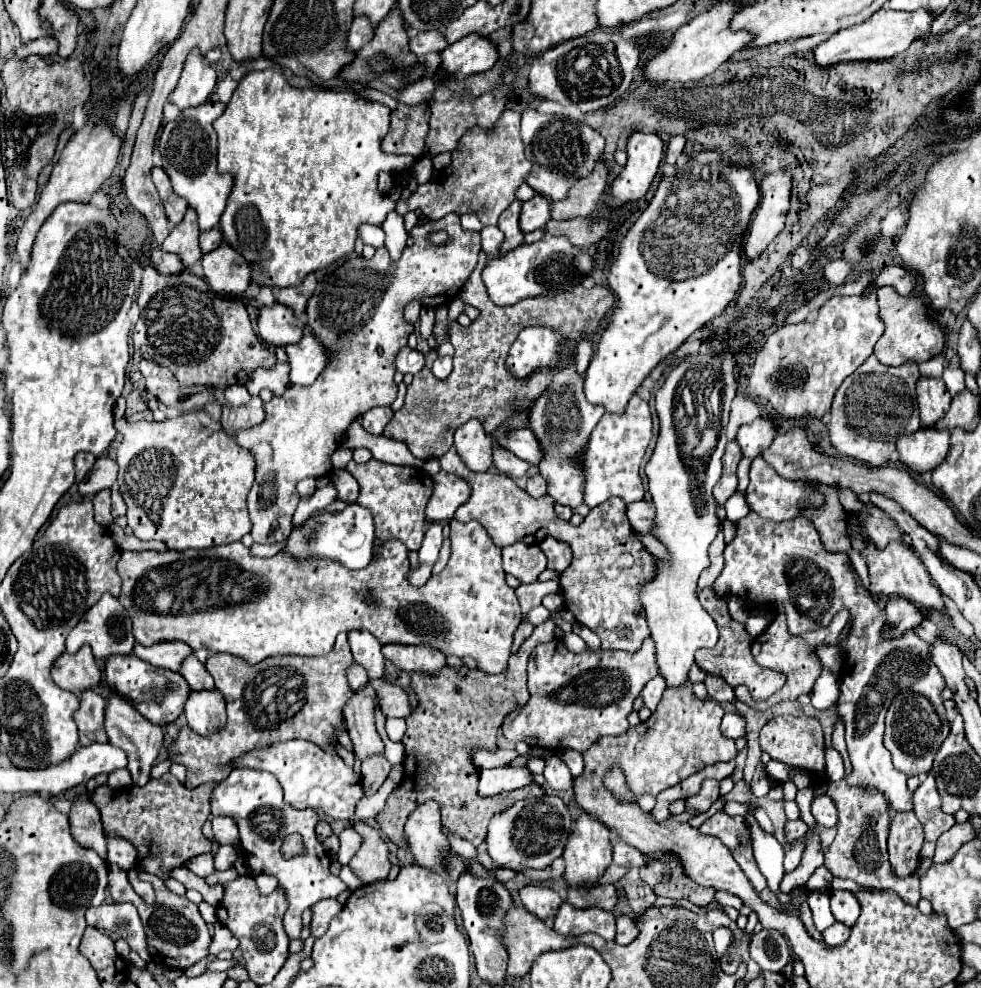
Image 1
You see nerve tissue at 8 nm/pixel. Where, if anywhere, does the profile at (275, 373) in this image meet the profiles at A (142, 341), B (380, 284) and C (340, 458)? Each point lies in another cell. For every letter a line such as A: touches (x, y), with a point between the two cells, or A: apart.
A: touches (256, 369)
B: touches (284, 392)
C: apart

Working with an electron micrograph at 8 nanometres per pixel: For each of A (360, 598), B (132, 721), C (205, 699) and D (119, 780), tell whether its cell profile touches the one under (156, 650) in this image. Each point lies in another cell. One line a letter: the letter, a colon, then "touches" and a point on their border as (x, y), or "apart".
A: touches (166, 641)
B: apart
C: apart
D: apart

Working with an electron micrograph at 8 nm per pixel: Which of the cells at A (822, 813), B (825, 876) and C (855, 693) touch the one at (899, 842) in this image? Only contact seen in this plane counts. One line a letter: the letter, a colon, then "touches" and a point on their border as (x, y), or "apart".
A: apart
B: apart
C: touches (902, 812)

